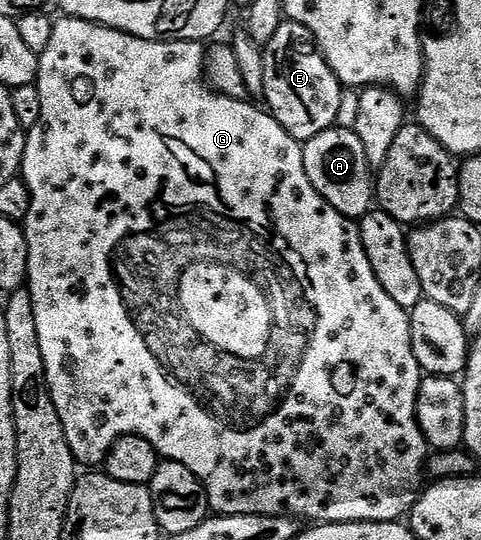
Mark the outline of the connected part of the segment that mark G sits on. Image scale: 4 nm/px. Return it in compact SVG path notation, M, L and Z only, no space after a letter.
M61 16L61 19L60 19L60 18L59 18L59 17L58 17L58 18L57 18L57 19L56 19L56 21L54 21L54 24L53 24L53 31L52 31L52 32L51 32L51 41L49 41L49 42L48 42L48 43L47 43L47 48L46 48L46 49L45 49L45 51L44 51L44 52L42 52L42 54L40 54L40 56L39 56L39 61L38 61L38 64L37 64L37 80L36 80L36 83L35 83L35 85L36 85L36 88L37 88L37 91L38 91L38 92L39 92L39 100L40 100L40 101L41 101L41 103L42 103L42 104L43 104L43 108L42 108L42 110L40 110L40 112L39 112L39 124L35 124L35 125L34 125L34 126L31 126L31 127L28 127L28 130L27 130L27 141L26 141L26 143L25 143L25 158L24 158L24 159L23 159L23 161L21 161L21 174L22 174L22 175L23 175L23 176L24 176L24 179L25 179L25 182L26 182L26 185L27 185L27 186L28 186L28 188L29 188L29 195L30 195L30 196L31 196L31 204L30 204L30 205L29 205L29 211L28 211L28 212L27 212L27 216L26 216L26 217L25 217L25 218L24 218L24 220L23 220L23 229L24 229L24 232L25 232L25 239L26 239L26 240L27 240L27 248L28 248L28 249L29 249L29 255L28 255L28 256L27 256L27 264L28 264L28 265L29 265L29 277L28 277L28 279L27 279L27 289L28 289L28 292L29 292L29 295L30 295L30 296L31 296L31 304L32 304L32 305L33 305L33 307L34 307L34 308L35 308L35 329L37 329L37 331L39 331L39 348L43 348L43 364L44 364L44 365L45 365L45 367L46 367L46 368L47 368L47 384L48 384L48 385L49 385L49 391L50 391L50 392L51 392L51 400L52 400L52 401L53 401L53 403L54 403L54 404L55 404L55 412L59 412L59 420L60 420L60 421L61 421L61 423L62 423L62 424L63 424L63 432L64 432L64 433L65 433L65 435L66 435L66 436L67 436L67 444L68 444L68 445L69 445L69 447L70 447L70 448L71 448L71 452L72 452L72 453L73 453L73 454L74 454L74 455L75 455L75 457L76 457L76 458L77 458L77 460L78 460L78 463L80 463L80 465L81 465L81 466L82 466L82 467L85 467L85 466L89 466L89 467L85 467L85 468L97 468L97 467L100 467L100 466L101 466L101 465L102 465L102 463L104 463L104 461L105 461L105 459L106 459L106 458L108 458L108 456L109 456L109 453L110 453L110 452L111 452L111 448L112 448L112 447L113 447L113 445L115 445L115 444L116 444L116 443L117 443L117 442L118 442L118 440L120 440L120 438L121 438L121 437L123 437L123 435L124 435L124 434L138 434L138 435L139 435L139 436L143 436L143 437L144 437L144 438L146 438L146 440L147 440L147 441L148 441L148 442L150 442L150 444L152 444L152 445L153 445L153 447L154 447L154 448L155 448L155 449L157 449L157 453L158 453L158 455L160 455L160 457L161 457L161 458L162 458L162 459L165 459L165 460L168 460L168 461L171 461L171 462L178 462L178 463L179 463L179 464L183 464L183 465L184 465L184 466L186 466L186 467L187 467L187 468L191 468L191 472L195 472L195 476L196 476L196 477L197 477L197 478L200 478L200 480L201 480L201 482L202 482L202 483L203 483L203 485L204 485L204 486L205 486L205 491L206 491L206 492L207 492L207 496L208 496L208 497L209 497L209 504L210 504L210 507L211 507L211 510L212 510L212 513L213 513L213 514L214 514L214 515L219 515L219 514L287 514L287 515L289 515L289 517L291 517L291 518L295 518L295 519L298 519L298 520L304 520L304 518L306 518L306 520L307 520L307 521L309 521L309 522L306 522L306 523L309 523L309 524L328 524L328 523L330 523L330 522L396 522L396 521L398 521L398 520L401 520L401 519L404 519L404 518L405 518L405 517L406 517L406 515L408 515L408 513L409 513L409 511L410 511L410 510L412 510L412 508L413 508L413 505L414 505L414 504L416 504L416 503L417 503L417 499L418 499L418 497L419 497L419 495L420 495L420 493L421 493L421 491L422 491L422 489L423 489L423 481L422 481L422 482L421 482L421 466L422 466L422 470L423 470L423 467L424 467L424 466L425 466L425 465L426 465L426 462L427 462L427 453L426 453L426 454L425 454L425 450L426 450L426 451L427 451L427 443L426 443L426 441L425 441L425 437L424 437L424 436L423 436L423 432L422 432L422 431L421 431L421 429L420 429L420 428L419 428L419 424L418 424L418 423L417 423L417 397L418 397L418 396L419 396L419 388L420 388L420 387L421 387L421 380L422 380L422 377L423 377L423 371L422 371L422 368L421 368L421 365L420 365L420 364L419 364L419 363L418 363L418 362L417 362L417 361L416 361L416 360L415 360L415 352L414 352L414 351L413 351L413 345L412 345L412 344L411 344L411 328L410 328L410 327L409 327L409 314L408 314L408 313L407 313L407 311L406 311L406 310L404 310L404 309L403 309L403 308L402 308L402 307L401 307L401 306L400 306L400 305L399 305L399 304L395 304L395 300L391 300L391 296L387 296L387 292L383 292L383 284L379 284L379 280L378 280L378 279L377 279L377 277L376 277L376 276L375 276L375 272L374 272L374 271L373 271L373 269L372 269L372 268L371 268L371 260L367 260L367 252L366 252L366 251L365 251L365 249L364 249L364 248L363 248L363 240L362 240L362 239L361 239L361 232L360 232L360 229L358 229L358 227L357 227L357 226L356 226L356 225L354 225L354 223L353 223L353 222L352 222L352 221L350 221L350 219L348 219L348 218L345 218L345 217L343 217L343 215L341 215L341 214L340 214L340 212L339 212L339 211L337 211L337 210L336 210L336 209L335 209L335 208L331 208L331 204L327 204L327 200L323 200L323 196L319 196L319 192L315 192L315 188L314 188L314 187L313 187L313 185L312 185L312 184L311 184L311 180L310 180L310 179L309 179L309 177L308 177L308 176L307 176L307 168L303 168L303 152L302 152L302 151L301 151L301 147L302 147L302 143L300 143L300 142L297 142L297 141L296 141L296 140L295 140L295 139L293 139L293 138L292 138L292 136L290 136L290 134L288 134L288 132L286 132L286 131L285 131L285 130L284 130L284 129L283 129L283 127L281 127L281 125L279 125L279 124L278 124L278 122L276 122L276 120L274 120L274 118L273 118L273 115L272 115L272 114L270 114L270 113L269 113L269 111L268 111L268 109L265 109L265 108L262 108L262 107L261 107L261 106L260 106L260 105L258 105L258 106L259 106L259 107L257 107L257 106L252 106L252 104L251 104L251 103L253 103L253 102L252 102L252 101L249 101L249 100L242 100L242 99L239 99L239 98L228 98L228 96L227 96L227 95L225 95L225 94L221 94L221 93L218 93L218 92L217 92L217 90L215 90L215 89L214 89L214 88L213 88L213 86L211 86L211 85L210 85L210 83L209 83L209 82L208 82L208 81L207 81L207 50L206 50L206 47L205 47L205 46L204 46L204 45L202 45L202 43L201 43L201 42L156 42L156 41L155 41L155 40L143 40L143 39L142 39L142 38L136 38L136 37L135 37L135 36L131 36L131 35L130 35L130 34L128 34L128 33L127 33L127 32L119 32L119 31L118 31L118 30L116 30L116 29L115 29L115 28L111 28L111 27L110 27L110 26L100 26L100 24L99 24L99 23L97 23L97 22L88 22L88 21L87 21L87 20L83 20L83 19L82 19L82 18L70 18L70 17L68 17L68 16Z

